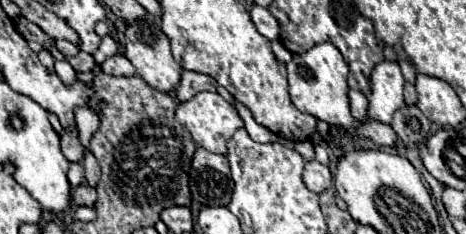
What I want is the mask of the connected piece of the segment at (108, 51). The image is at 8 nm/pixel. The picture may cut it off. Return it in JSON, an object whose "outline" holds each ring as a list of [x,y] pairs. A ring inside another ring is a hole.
{"outline":[[[102,37],[102,45],[98,47],[98,51],[94,53],[94,61],[96,61],[96,65],[102,65],[108,57],[114,57],[118,53],[118,45],[114,43],[114,39],[112,37]]]}

